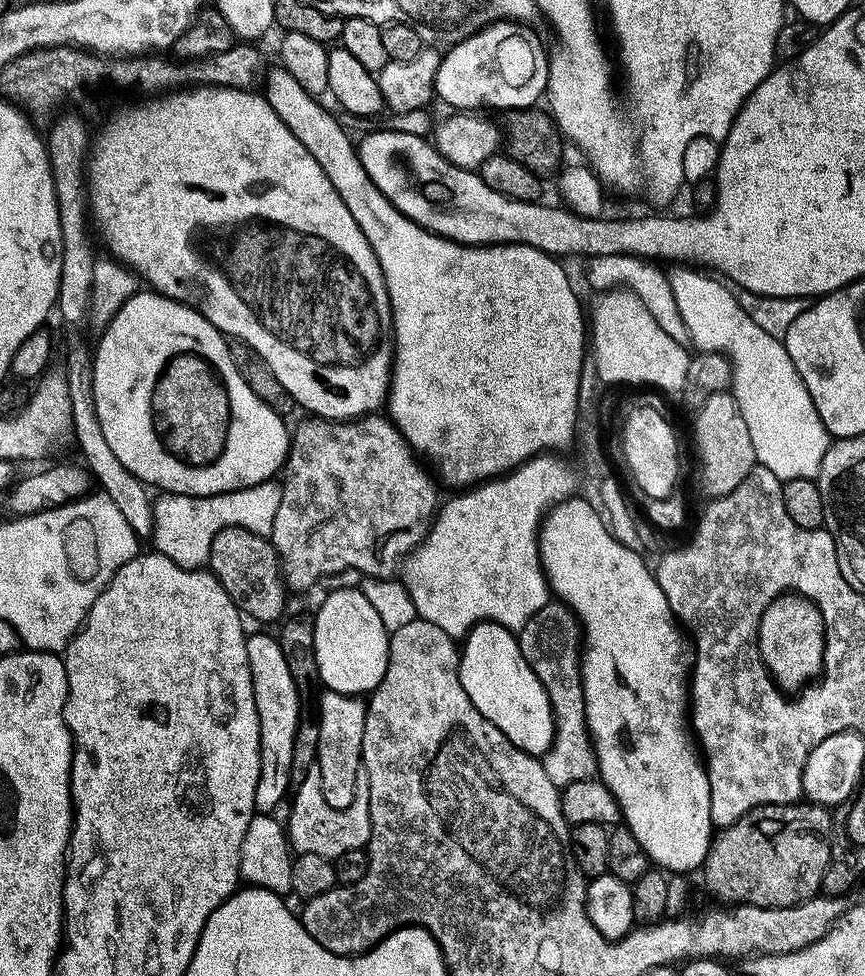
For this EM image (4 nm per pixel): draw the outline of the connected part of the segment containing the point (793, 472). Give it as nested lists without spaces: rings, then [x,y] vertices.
[[[680,266],[675,270],[677,272],[672,272],[670,276],[674,298],[677,299],[678,310],[689,327],[693,345],[701,353],[720,353],[732,364],[730,388],[742,410],[742,418],[746,418],[746,426],[750,426],[750,439],[754,441],[757,465],[770,470],[770,474],[785,482],[796,479],[815,481],[828,453],[830,437],[784,341],[770,338],[766,330],[761,330],[752,321],[750,314],[742,310],[737,293],[727,283],[719,279],[711,280],[708,274],[688,266]]]

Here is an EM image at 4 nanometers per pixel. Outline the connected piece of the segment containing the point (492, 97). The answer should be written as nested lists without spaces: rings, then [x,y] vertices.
[[[501,22],[492,24],[488,28],[484,28],[477,36],[471,36],[470,39],[464,40],[461,44],[449,47],[446,55],[440,61],[440,69],[438,70],[438,78],[436,79],[436,96],[444,99],[446,103],[460,114],[468,114],[473,110],[484,110],[480,108],[524,108],[520,110],[532,110],[536,103],[545,99],[548,90],[548,74],[550,71],[550,52],[544,49],[544,44],[540,41],[540,36],[531,27],[525,26],[519,22]]]

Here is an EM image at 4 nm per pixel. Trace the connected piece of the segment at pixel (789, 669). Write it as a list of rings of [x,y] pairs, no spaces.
[[[795,594],[781,596],[780,599],[774,601],[762,618],[760,653],[764,659],[765,668],[781,689],[796,688],[795,690],[800,690],[811,685],[824,671],[824,622],[820,618],[820,609],[805,596]]]

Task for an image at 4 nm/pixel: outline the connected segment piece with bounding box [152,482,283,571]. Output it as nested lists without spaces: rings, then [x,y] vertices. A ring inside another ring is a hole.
[[[269,482],[267,484],[259,484],[256,487],[244,488],[242,491],[231,492],[226,495],[218,495],[218,496],[186,496],[186,495],[174,495],[172,493],[165,493],[161,495],[155,501],[153,508],[155,510],[155,530],[152,535],[152,542],[154,542],[156,548],[155,551],[164,557],[170,558],[171,561],[175,562],[176,565],[181,566],[182,569],[186,569],[188,571],[201,571],[207,564],[210,556],[210,550],[213,549],[213,544],[215,538],[222,532],[222,530],[230,529],[230,528],[242,528],[246,530],[250,530],[251,533],[257,533],[259,536],[267,536],[271,535],[273,530],[274,521],[277,518],[278,509],[281,506],[282,502],[282,494],[283,487],[276,482]]]

